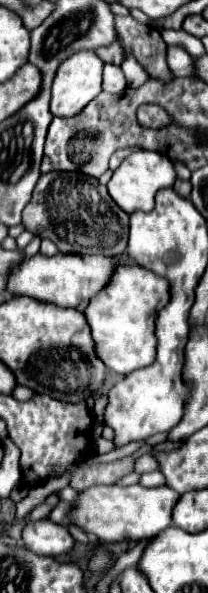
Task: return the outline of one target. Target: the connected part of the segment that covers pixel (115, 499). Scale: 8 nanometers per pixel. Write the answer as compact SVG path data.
M94 485L78 495L72 509L72 523L86 533L94 533L104 543L148 539L160 531L172 527L172 507L176 505L178 493L168 485L146 489L142 485L118 487L118 485Z

